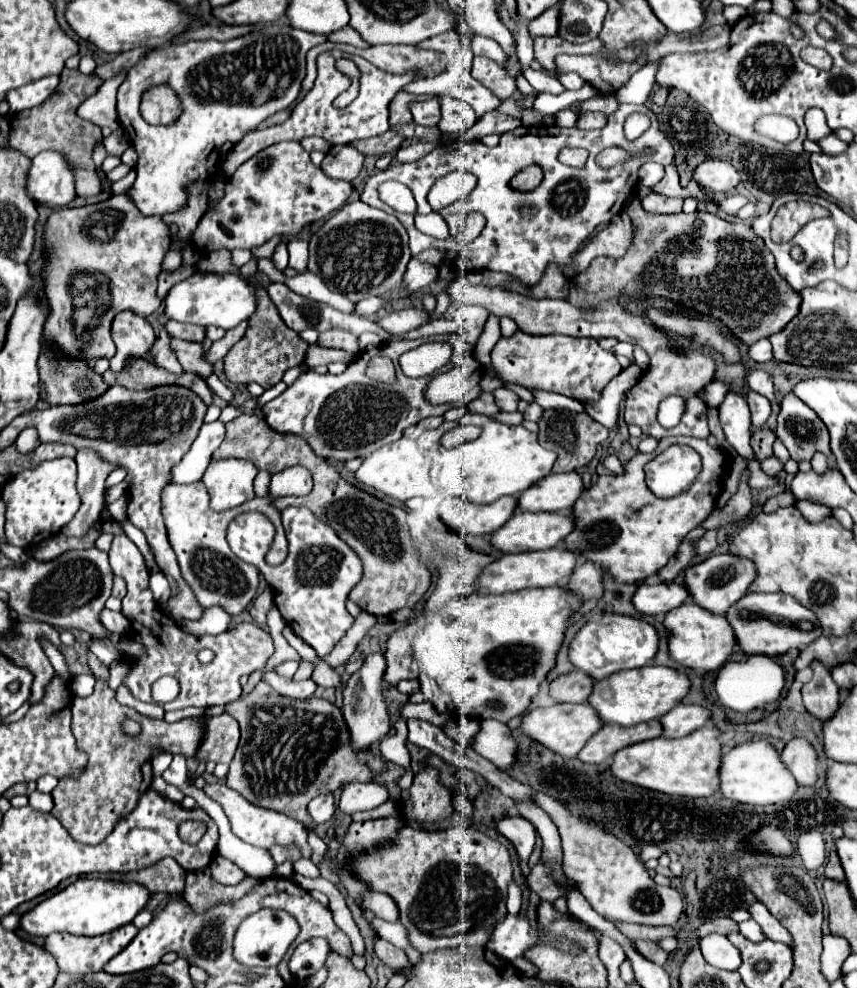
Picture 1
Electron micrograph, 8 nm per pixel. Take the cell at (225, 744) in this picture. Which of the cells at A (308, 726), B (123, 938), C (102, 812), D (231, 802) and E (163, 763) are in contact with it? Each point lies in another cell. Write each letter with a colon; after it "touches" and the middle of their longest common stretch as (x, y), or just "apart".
A: touches (239, 734)
B: apart
C: touches (202, 739)
D: apart
E: apart

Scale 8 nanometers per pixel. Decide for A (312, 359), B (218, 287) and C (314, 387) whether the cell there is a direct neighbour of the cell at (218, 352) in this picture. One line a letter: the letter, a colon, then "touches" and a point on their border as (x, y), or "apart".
A: apart
B: touches (236, 325)
C: apart

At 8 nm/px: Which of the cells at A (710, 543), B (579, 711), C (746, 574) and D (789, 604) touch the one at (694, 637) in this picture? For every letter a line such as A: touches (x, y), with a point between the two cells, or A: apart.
A: apart
B: apart
C: touches (705, 608)
D: touches (732, 630)

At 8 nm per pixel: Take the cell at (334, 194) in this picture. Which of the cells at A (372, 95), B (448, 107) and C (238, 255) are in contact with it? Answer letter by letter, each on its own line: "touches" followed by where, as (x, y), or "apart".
A: touches (259, 152)
B: apart
C: touches (240, 247)

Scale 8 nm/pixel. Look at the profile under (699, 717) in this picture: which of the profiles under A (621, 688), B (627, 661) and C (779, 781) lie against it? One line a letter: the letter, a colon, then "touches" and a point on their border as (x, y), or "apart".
A: touches (669, 710)
B: apart
C: apart

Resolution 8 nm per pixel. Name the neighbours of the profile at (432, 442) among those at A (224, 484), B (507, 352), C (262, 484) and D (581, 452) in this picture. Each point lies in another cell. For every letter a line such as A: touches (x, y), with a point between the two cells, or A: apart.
A: apart
B: apart
C: apart
D: touches (549, 449)

